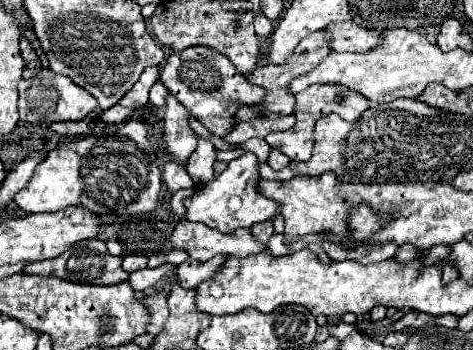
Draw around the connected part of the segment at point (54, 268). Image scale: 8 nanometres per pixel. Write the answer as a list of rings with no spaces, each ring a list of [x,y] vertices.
[[[84,239],[74,245],[70,245],[62,255],[56,259],[30,263],[24,267],[26,273],[36,277],[58,277],[72,283],[96,283],[96,285],[114,285],[128,279],[128,273],[122,269],[122,257],[112,257],[106,253],[106,243],[100,239]]]

